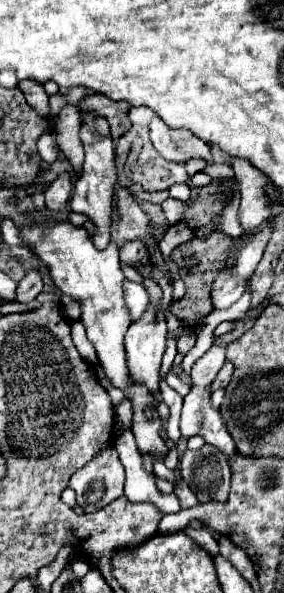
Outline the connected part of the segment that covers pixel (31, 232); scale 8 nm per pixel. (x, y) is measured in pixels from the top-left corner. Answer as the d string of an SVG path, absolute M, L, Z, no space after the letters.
M23 214L25 224L19 226L19 236L27 244L27 248L33 252L35 258L39 258L43 264L47 264L51 278L55 286L69 294L71 298L79 300L83 304L81 322L87 330L87 338L93 342L99 362L105 368L105 374L113 382L113 386L121 388L125 396L133 402L133 434L137 440L137 448L141 454L151 456L165 456L167 448L163 438L159 436L159 416L155 414L153 420L143 416L145 406L153 402L151 394L143 386L135 386L129 382L127 376L127 362L125 362L125 348L123 348L123 336L131 324L125 302L123 302L123 272L119 266L119 248L115 244L109 244L103 252L97 250L81 226L73 226L71 222L57 222L57 220L33 220L31 214Z

